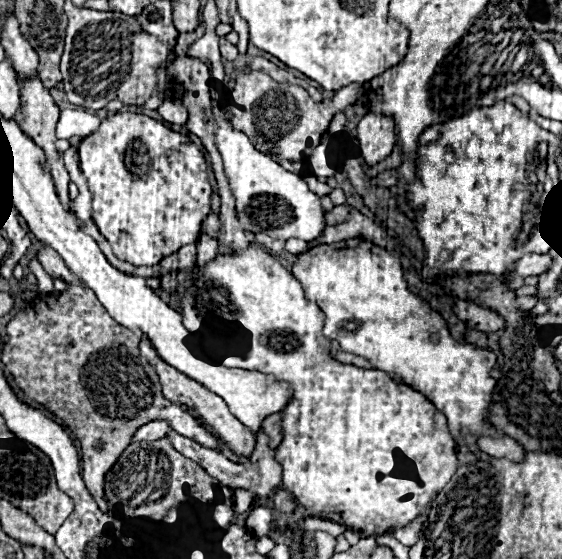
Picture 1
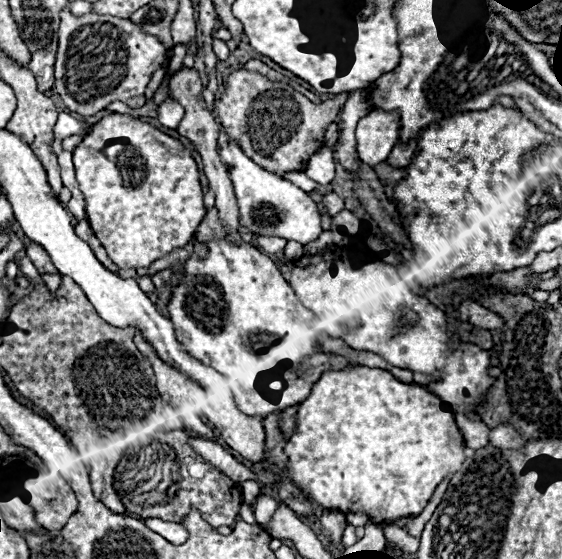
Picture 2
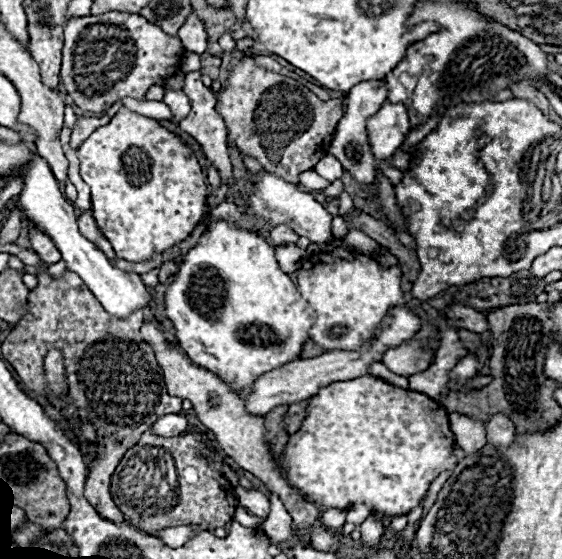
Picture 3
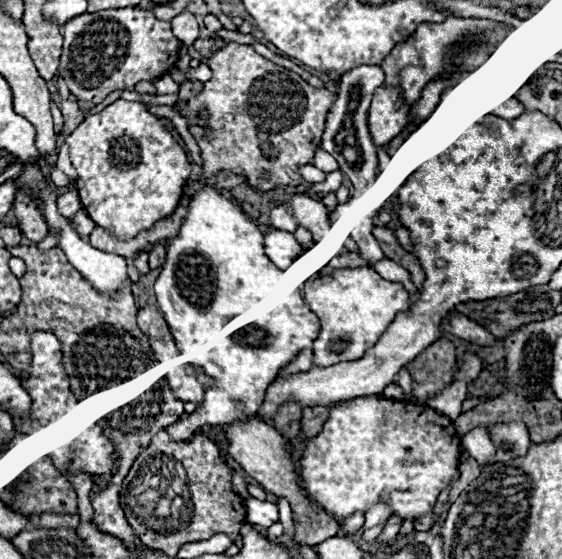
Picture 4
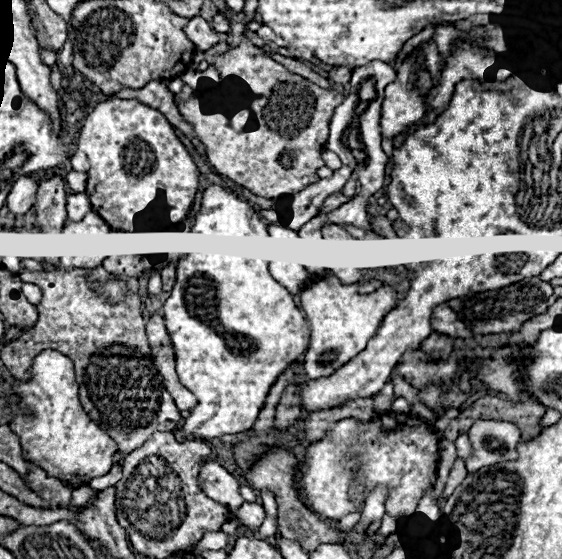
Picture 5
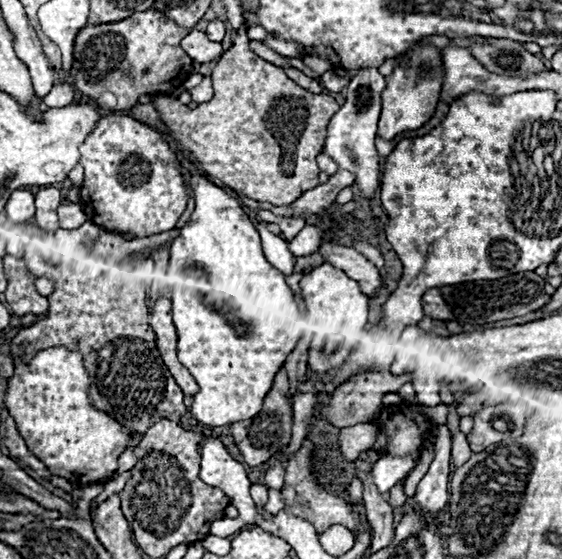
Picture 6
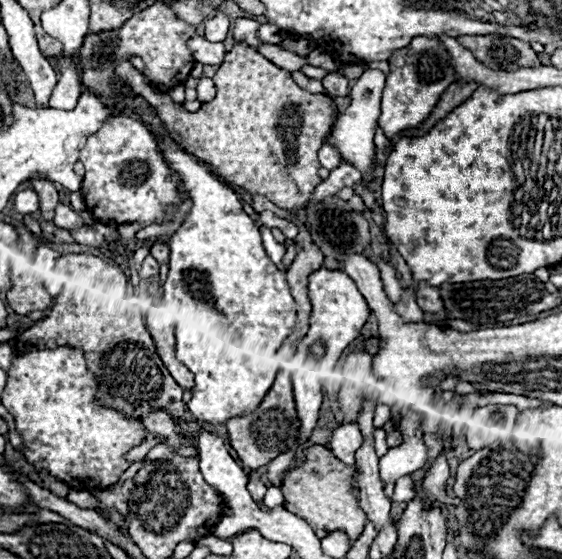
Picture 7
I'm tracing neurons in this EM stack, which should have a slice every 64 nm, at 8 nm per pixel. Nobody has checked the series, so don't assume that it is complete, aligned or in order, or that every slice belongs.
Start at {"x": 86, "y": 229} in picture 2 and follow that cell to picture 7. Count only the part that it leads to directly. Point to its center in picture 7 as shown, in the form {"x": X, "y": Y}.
{"x": 69, "y": 218}

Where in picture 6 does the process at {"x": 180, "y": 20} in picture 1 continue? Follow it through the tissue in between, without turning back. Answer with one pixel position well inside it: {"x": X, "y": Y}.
{"x": 196, "y": 44}

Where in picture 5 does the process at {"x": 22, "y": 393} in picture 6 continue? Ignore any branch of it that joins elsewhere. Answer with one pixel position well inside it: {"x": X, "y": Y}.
{"x": 61, "y": 437}

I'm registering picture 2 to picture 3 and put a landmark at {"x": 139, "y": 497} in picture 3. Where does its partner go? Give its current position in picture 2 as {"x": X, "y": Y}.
{"x": 145, "y": 493}

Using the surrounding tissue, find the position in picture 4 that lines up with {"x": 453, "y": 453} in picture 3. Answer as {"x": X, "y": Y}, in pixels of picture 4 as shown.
{"x": 466, "y": 469}

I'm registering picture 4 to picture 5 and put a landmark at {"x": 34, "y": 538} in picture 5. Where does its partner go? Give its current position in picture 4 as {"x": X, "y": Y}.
{"x": 40, "y": 538}

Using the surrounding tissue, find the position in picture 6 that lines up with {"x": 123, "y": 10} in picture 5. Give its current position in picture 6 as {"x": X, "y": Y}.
{"x": 118, "y": 29}

